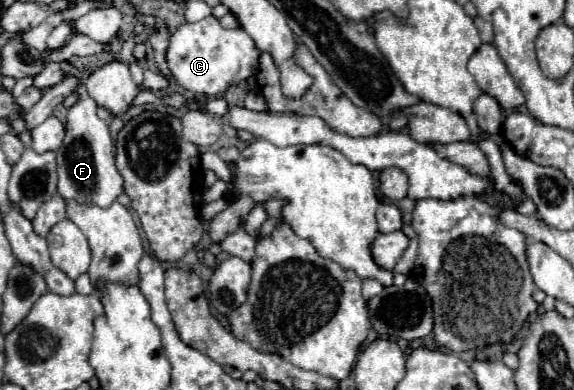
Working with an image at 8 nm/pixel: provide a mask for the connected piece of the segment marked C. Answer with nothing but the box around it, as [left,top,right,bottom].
[166,17,260,97]

